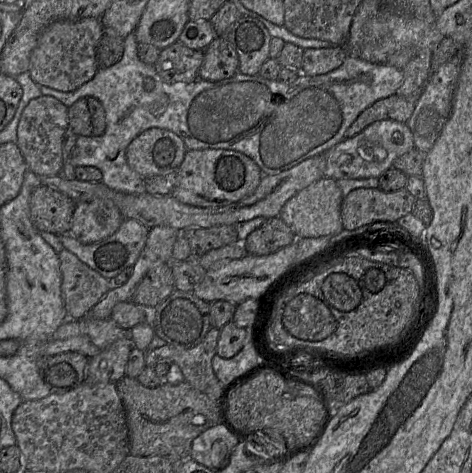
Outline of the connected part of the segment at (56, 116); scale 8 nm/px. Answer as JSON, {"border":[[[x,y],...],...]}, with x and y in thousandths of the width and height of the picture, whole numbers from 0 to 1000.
{"border":[[[87,201],[68,209],[47,237],[34,304],[59,359],[83,374],[121,372],[133,353],[131,296],[144,271],[142,233],[144,226],[119,207]]]}

